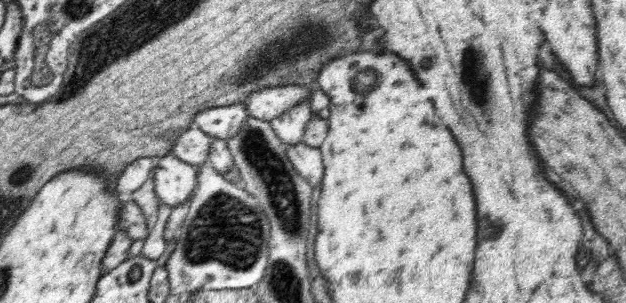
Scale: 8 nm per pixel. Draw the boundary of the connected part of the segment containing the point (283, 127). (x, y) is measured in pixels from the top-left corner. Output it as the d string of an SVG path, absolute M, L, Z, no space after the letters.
M303 98L268 122L283 143L294 144L303 141L302 133L311 114L310 101Z

